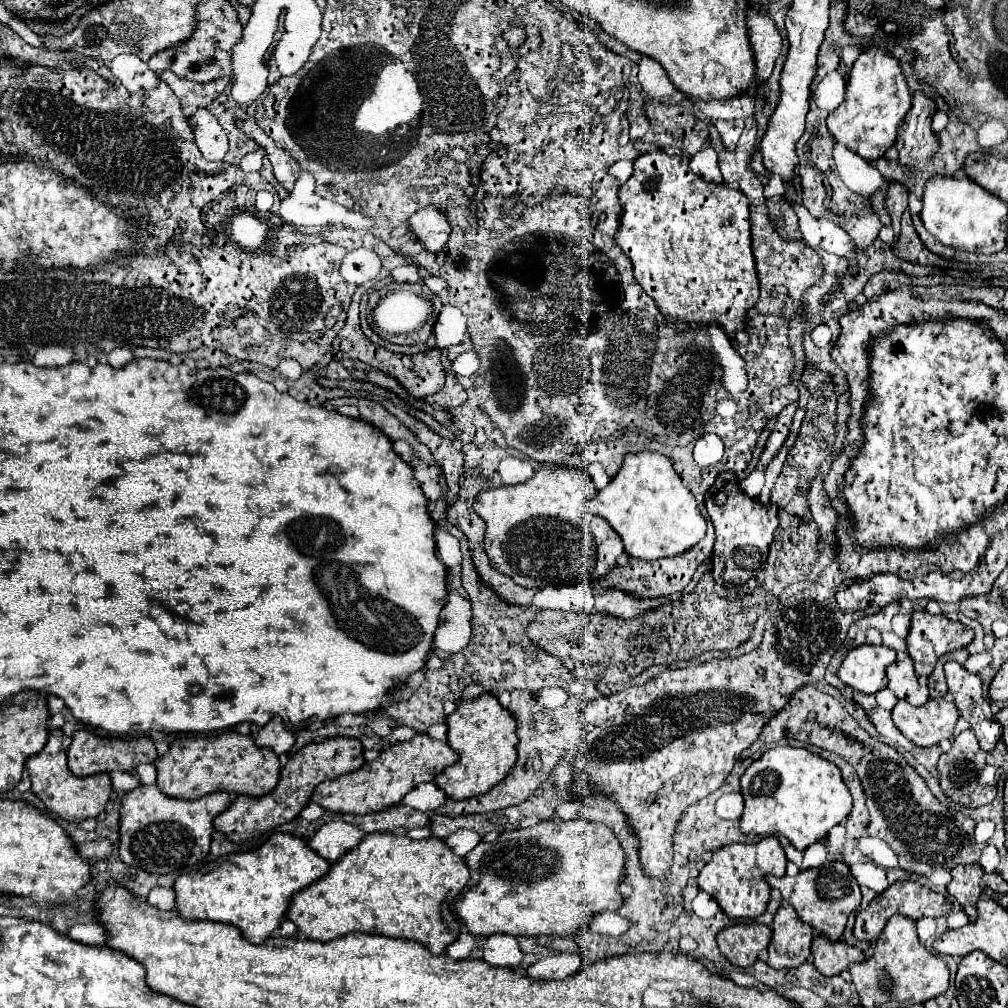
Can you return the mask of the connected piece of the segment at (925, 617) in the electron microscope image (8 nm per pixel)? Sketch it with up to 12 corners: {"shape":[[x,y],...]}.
{"shape":[[928,611],[912,613],[906,637],[916,675],[964,649],[974,631]]}

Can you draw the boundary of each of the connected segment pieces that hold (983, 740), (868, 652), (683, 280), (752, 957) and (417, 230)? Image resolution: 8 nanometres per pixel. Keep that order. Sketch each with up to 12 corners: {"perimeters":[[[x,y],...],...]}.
{"perimeters":[[[972,719],[984,751],[992,751],[1002,733],[994,719]],[[854,647],[838,677],[860,693],[888,685],[886,667],[896,651]],[[660,149],[616,241],[684,327],[734,339],[760,291],[748,199]],[[738,923],[716,935],[720,953],[750,967],[770,943],[772,929]],[[426,207],[410,217],[412,235],[440,251],[452,231],[444,211]]]}

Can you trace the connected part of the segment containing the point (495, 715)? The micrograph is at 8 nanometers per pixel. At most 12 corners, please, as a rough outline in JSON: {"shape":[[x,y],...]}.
{"shape":[[494,695],[460,701],[446,723],[460,761],[434,783],[484,795],[516,763],[516,717]]}

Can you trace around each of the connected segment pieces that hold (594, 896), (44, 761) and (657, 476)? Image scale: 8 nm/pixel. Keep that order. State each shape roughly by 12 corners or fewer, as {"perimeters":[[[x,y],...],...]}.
{"perimeters":[[[610,827],[480,841],[456,901],[472,935],[570,937],[624,903]],[[60,729],[26,761],[32,791],[68,823],[98,817],[110,775],[72,775]],[[628,453],[590,511],[638,559],[706,535],[672,461]]]}

